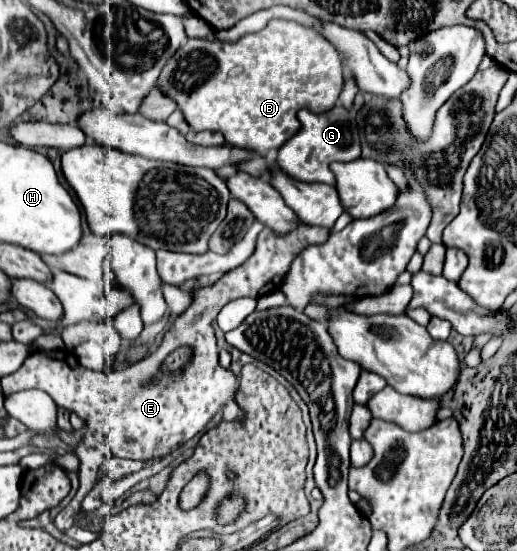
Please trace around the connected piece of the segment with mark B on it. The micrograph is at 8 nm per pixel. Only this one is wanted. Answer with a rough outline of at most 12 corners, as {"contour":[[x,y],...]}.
{"contour":[[271,20],[189,38],[159,84],[195,132],[265,156],[337,104],[337,50]]}

